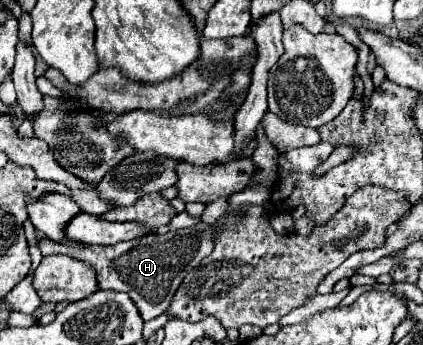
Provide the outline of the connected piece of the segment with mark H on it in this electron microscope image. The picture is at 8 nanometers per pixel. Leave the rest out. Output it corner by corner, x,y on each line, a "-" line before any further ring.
200,222
192,228
184,230
170,230
166,234
148,234
138,240
120,242
114,246
88,246
82,244
80,248
70,248
66,244
58,244
52,240
40,240
42,256
48,254
68,254
76,260
84,260
96,268
98,284
102,290
116,290
124,292
136,304
144,322
164,314
176,288
182,284
184,276
200,264
204,256
208,256
214,248
214,230

